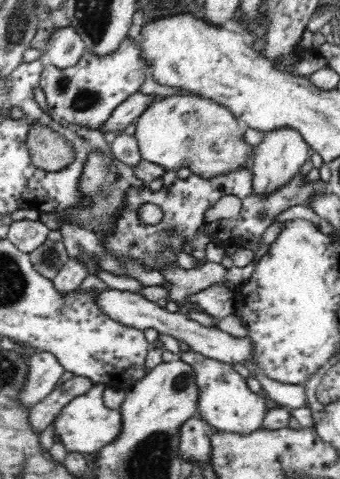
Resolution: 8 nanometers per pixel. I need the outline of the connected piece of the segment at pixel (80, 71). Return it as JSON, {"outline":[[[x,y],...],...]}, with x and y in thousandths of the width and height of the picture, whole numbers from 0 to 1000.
{"outline":[[[368,79],[365,88],[321,115],[279,117],[253,104],[238,123],[215,138],[197,144],[162,142],[156,136],[132,134],[124,154],[118,157],[118,184],[132,198],[138,223],[168,248],[191,248],[203,257],[238,261],[268,269],[291,269],[303,253],[332,236],[332,228],[362,215],[374,203],[385,203],[409,190],[426,163],[438,161],[426,121],[415,121],[415,104],[403,100],[397,84]]]}

